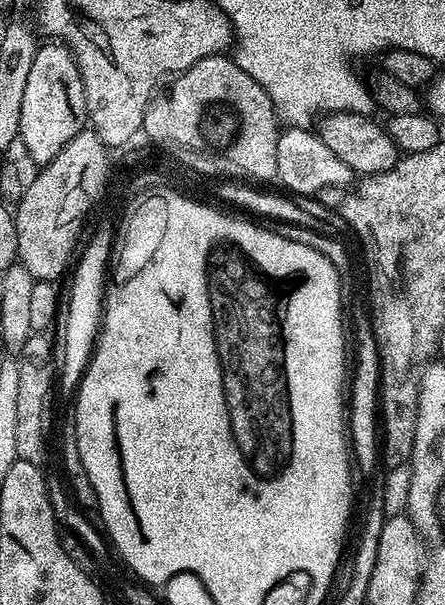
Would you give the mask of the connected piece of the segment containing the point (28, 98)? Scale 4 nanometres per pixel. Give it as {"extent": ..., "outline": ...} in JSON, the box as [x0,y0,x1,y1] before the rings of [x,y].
{"extent":[18,43,87,167],"outline":[[[42,43],[36,51],[36,59],[32,59],[32,67],[28,74],[28,83],[24,86],[24,103],[20,103],[20,127],[18,136],[22,137],[28,155],[41,167],[46,165],[66,146],[77,133],[83,132],[87,124],[86,100],[84,99],[84,83],[80,79],[78,65],[70,48],[61,43]]]}

